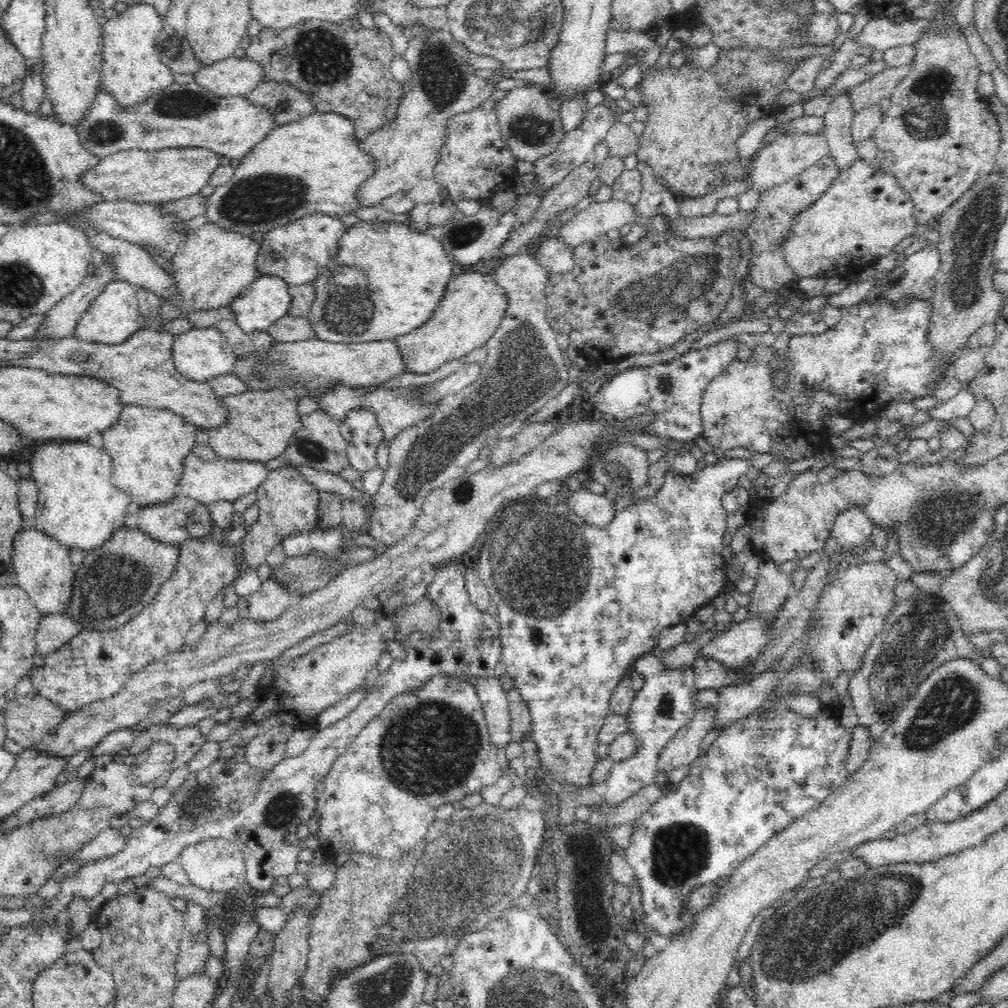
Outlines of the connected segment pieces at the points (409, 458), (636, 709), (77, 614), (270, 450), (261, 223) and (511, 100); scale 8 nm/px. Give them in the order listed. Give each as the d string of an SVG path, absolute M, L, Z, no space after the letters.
M522 250L502 261L496 269L496 284L504 288L508 297L508 308L504 320L486 342L488 357L482 364L482 373L466 388L452 395L446 395L436 403L436 410L424 422L404 428L389 444L389 462L385 477L374 496L371 523L368 531L374 540L390 548L408 534L421 512L426 496L434 488L442 488L449 480L464 476L468 464L474 462L486 444L500 439L499 432L514 420L524 420L536 414L546 402L567 386L568 367L565 354L556 341L556 332L546 318L546 295L544 294L548 274L536 261L532 253Z
M650 652L634 661L634 670L644 678L641 690L635 694L630 713L626 716L628 733L640 739L640 748L632 758L612 764L608 778L604 780L607 791L604 794L606 807L614 807L626 798L636 794L640 788L652 784L657 773L658 759L663 748L676 736L676 732L692 720L697 713L694 700L701 694L694 682L692 667L667 669L662 662Z
M120 528L98 548L84 552L84 567L75 570L72 599L64 614L67 618L76 620L83 627L83 631L110 631L121 628L154 600L161 585L176 571L179 558L178 544L160 542L140 529Z
M280 389L246 391L219 397L220 403L228 409L228 422L220 428L198 427L197 434L204 434L210 447L225 459L244 459L266 463L280 456L290 440L302 428L302 415L298 413L298 399L286 398Z
M315 113L300 121L276 125L251 152L239 159L234 176L206 198L208 207L205 216L208 222L224 230L250 235L252 232L266 233L315 213L338 217L355 213L361 208L356 192L364 180L376 172L376 159L360 149L356 134L352 121L335 113Z
M534 84L510 90L508 95L497 104L496 115L503 140L514 156L522 161L534 163L544 156L552 155L567 136L564 130L559 111L552 110L549 105L549 92Z

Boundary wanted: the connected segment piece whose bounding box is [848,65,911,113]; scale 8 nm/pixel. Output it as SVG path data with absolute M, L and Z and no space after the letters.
M910 65L888 67L874 75L870 81L864 82L857 88L851 89L848 94L853 103L855 113L864 110L864 108L870 108L870 106L887 102L894 93L896 86L900 84L900 82L904 80L904 77L910 72Z

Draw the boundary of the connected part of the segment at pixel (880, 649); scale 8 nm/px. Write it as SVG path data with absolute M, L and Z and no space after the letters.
M939 587L936 590L918 588L908 599L900 601L887 617L882 632L868 646L860 668L850 677L847 699L854 706L859 725L868 728L872 738L871 744L874 740L880 740L880 736L888 730L888 726L900 716L906 704L916 695L920 682L924 682L931 672L940 668L940 664L956 658L969 658L979 665L982 660L983 653L964 637L956 613L941 598L939 590Z

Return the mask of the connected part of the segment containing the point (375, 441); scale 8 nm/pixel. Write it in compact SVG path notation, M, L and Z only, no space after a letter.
M352 410L339 422L340 433L346 439L348 463L361 473L378 467L378 446L385 439L376 415L367 410Z

